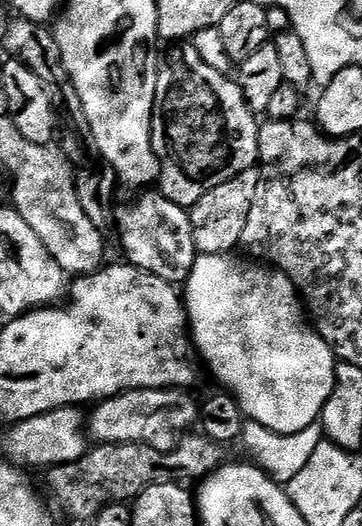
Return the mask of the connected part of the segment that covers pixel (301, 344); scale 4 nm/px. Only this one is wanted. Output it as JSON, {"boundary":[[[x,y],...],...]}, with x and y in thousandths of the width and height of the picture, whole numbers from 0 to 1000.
{"boundary":[[[577,481],[544,487],[530,519],[514,536],[514,548],[506,551],[503,563],[519,591],[519,612],[525,616],[525,639],[536,654],[539,669],[547,673],[550,684],[575,692],[575,702],[610,724],[616,738],[641,753],[657,759],[657,766],[669,774],[677,795],[691,800],[724,804],[724,812],[735,812],[760,823],[820,823],[845,812],[876,806],[887,798],[887,785],[898,766],[912,759],[914,747],[925,740],[925,713],[934,681],[920,671],[914,660],[884,643],[873,631],[854,597],[845,593],[845,582],[831,567],[818,542],[793,527],[776,511],[749,510],[727,500],[710,502],[704,494],[677,492],[671,487],[633,485],[580,485]]]}

